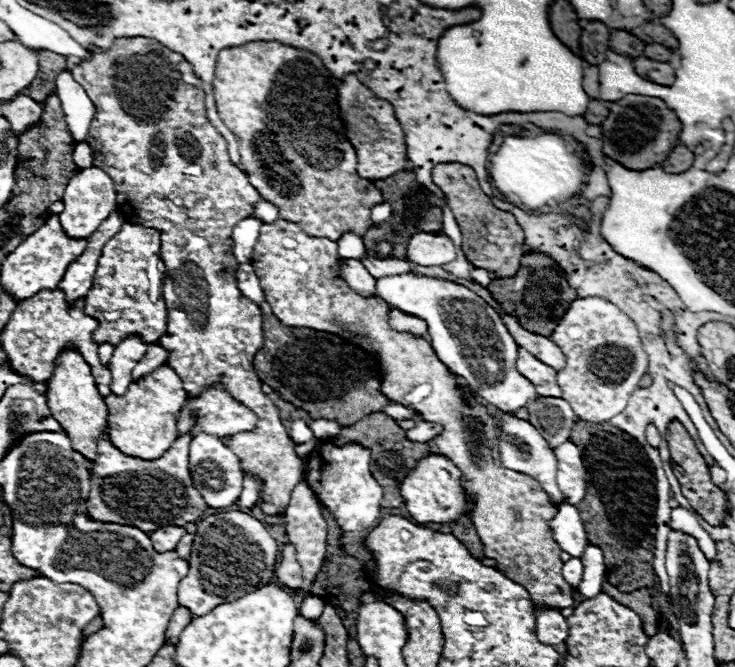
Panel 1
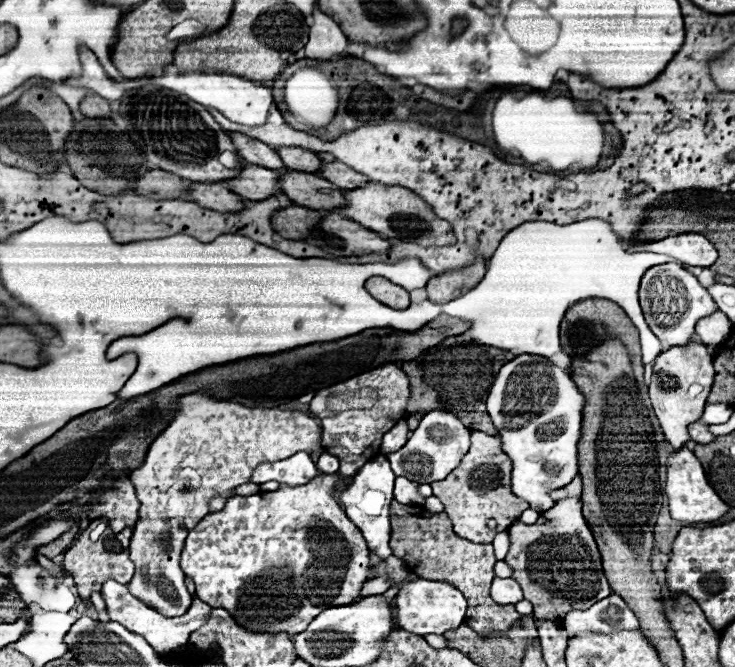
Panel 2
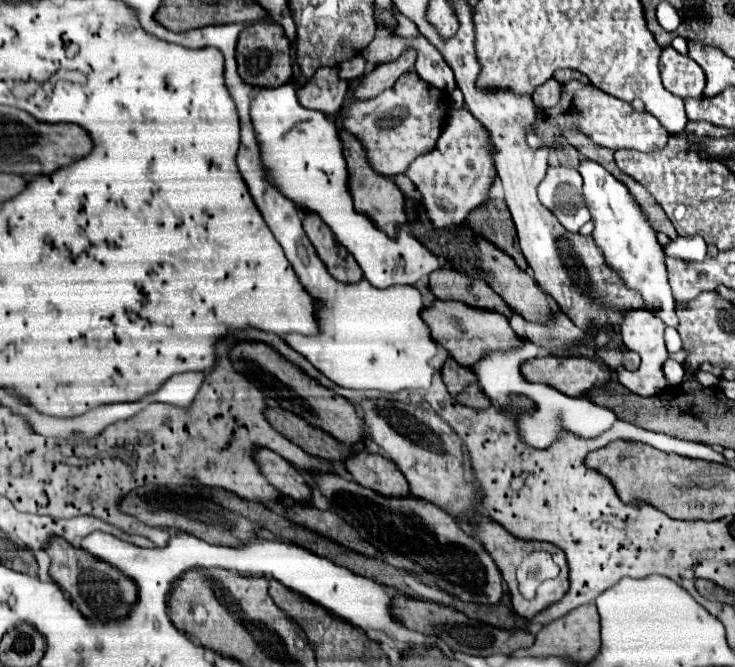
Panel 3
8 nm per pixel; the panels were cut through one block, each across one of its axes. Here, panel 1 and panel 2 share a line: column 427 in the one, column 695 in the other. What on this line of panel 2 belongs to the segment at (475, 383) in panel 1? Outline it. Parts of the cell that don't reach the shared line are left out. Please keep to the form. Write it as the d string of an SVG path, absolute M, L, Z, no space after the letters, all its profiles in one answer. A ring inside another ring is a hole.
M676 262L658 264L646 270L638 294L640 294L640 306L644 310L644 318L652 328L652 332L660 338L664 348L690 342L694 336L696 322L718 310L708 290L700 286L698 278Z

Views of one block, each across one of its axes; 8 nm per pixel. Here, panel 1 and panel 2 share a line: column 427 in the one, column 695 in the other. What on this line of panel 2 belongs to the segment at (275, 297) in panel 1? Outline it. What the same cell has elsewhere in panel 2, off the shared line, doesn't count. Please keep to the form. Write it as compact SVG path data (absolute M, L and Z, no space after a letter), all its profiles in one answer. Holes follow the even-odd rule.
M692 340L686 346L672 346L656 356L650 384L650 400L654 414L658 416L660 426L674 450L682 448L690 440L686 426L702 416L706 398L710 394L712 378L714 378L712 356L708 354L706 344Z

